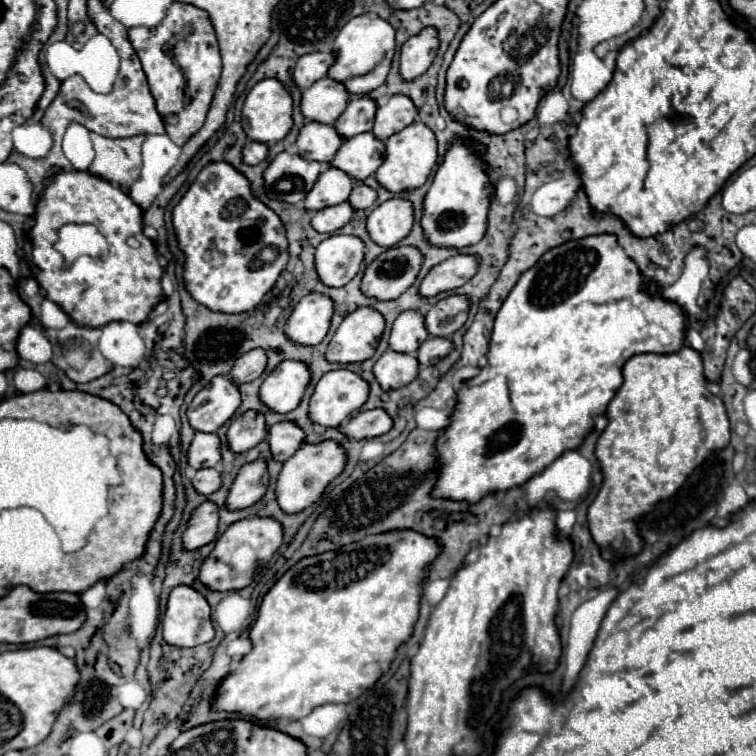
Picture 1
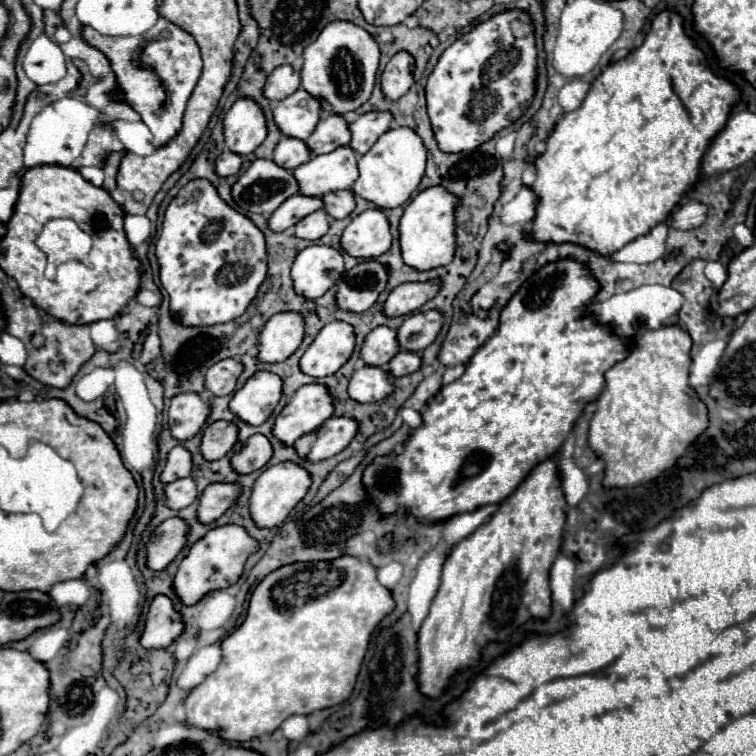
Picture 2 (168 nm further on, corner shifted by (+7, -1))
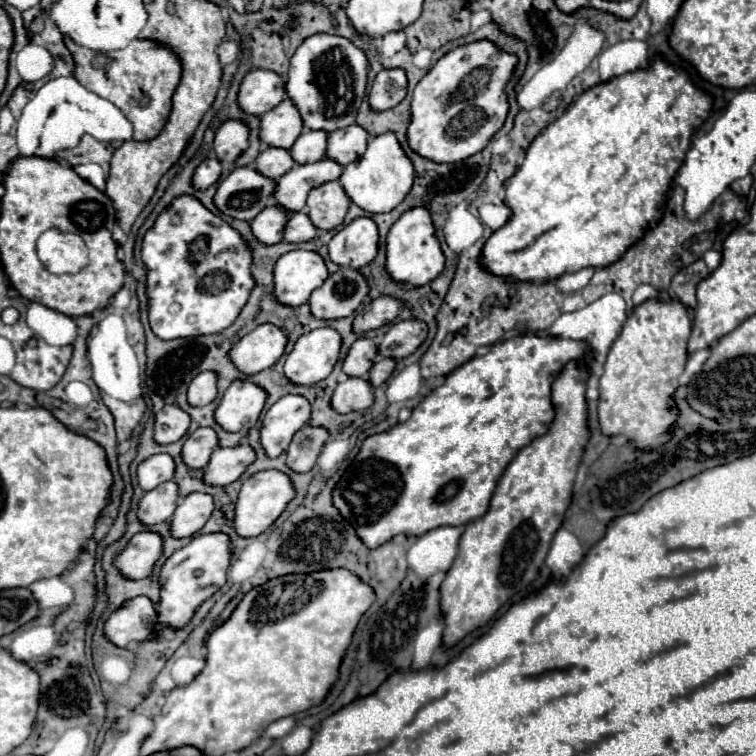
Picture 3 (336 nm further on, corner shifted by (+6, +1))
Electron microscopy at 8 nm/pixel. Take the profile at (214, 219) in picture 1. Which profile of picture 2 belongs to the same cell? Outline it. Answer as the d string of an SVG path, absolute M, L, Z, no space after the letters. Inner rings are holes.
M204 178L190 180L168 204L162 234L156 242L156 256L160 264L162 286L170 294L170 310L186 326L220 324L242 316L248 304L254 300L268 270L266 240L260 228L248 216L226 204L220 198L216 186Z

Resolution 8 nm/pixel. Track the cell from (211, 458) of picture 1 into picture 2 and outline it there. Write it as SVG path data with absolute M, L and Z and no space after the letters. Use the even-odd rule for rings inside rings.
M182 444L174 446L172 452L168 454L168 462L166 468L162 472L162 482L174 482L176 478L184 478L190 476L192 472L192 454L188 448L184 448Z

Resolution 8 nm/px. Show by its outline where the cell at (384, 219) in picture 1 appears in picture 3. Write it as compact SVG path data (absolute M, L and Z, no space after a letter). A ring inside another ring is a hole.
M355 218L329 242L329 258L341 268L359 270L377 256L377 224L371 218Z

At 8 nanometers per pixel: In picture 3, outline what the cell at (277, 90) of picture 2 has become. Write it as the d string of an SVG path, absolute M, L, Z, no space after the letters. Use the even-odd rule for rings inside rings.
M261 68L251 70L241 80L237 104L247 114L263 116L285 98L283 88L285 88L285 80L281 76L275 76L275 72Z

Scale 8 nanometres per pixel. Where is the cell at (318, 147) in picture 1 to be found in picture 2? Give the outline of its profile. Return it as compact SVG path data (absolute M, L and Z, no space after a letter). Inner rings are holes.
M284 136L274 150L274 162L278 162L278 166L288 170L294 170L300 164L306 164L310 158L312 158L312 152L306 146L306 142L300 138Z

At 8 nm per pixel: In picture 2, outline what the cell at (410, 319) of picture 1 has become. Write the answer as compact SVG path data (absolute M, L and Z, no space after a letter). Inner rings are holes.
M378 326L366 336L360 356L364 358L366 364L386 366L398 352L400 352L398 332L388 326Z

